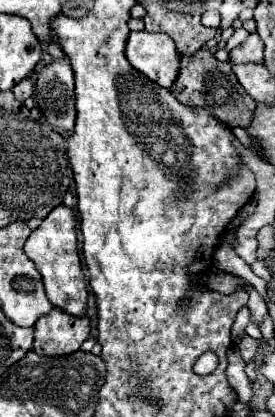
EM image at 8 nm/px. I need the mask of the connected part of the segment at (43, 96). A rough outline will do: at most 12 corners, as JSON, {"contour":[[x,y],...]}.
{"contour":[[74,71],[38,73],[36,105],[56,131],[74,129]]}

